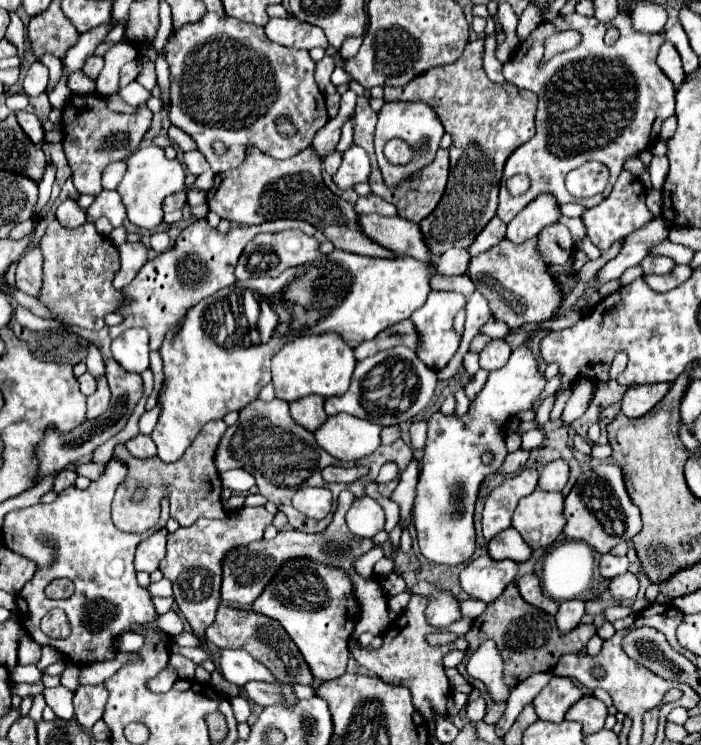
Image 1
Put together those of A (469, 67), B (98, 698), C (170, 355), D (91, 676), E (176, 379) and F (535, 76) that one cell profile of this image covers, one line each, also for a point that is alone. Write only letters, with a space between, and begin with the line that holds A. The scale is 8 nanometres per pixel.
A
B
C E
D
F

